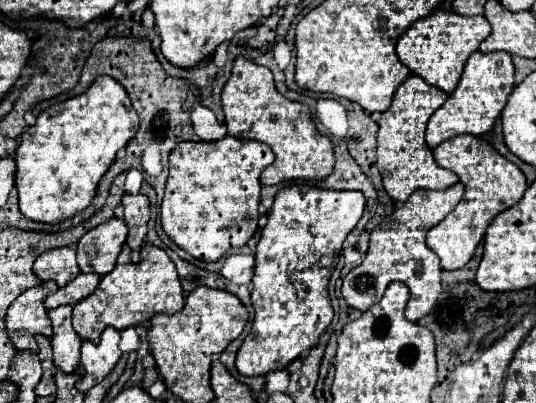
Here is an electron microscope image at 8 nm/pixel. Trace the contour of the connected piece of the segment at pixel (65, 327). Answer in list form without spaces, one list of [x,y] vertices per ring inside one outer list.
[[[59,306],[55,310],[49,310],[49,318],[53,322],[53,362],[57,368],[61,368],[65,374],[71,374],[79,366],[81,358],[81,338],[75,334],[71,326],[71,306]]]

